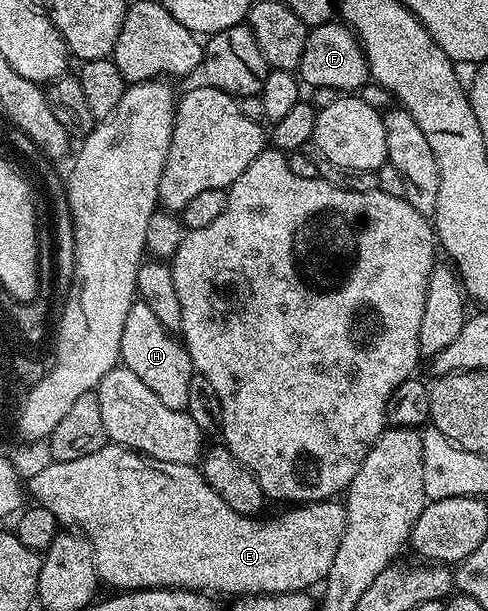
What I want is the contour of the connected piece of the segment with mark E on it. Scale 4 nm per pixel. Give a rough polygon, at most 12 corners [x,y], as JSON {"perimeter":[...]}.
{"perimeter":[[108,443],[26,478],[115,591],[310,590],[338,500],[246,517]]}

